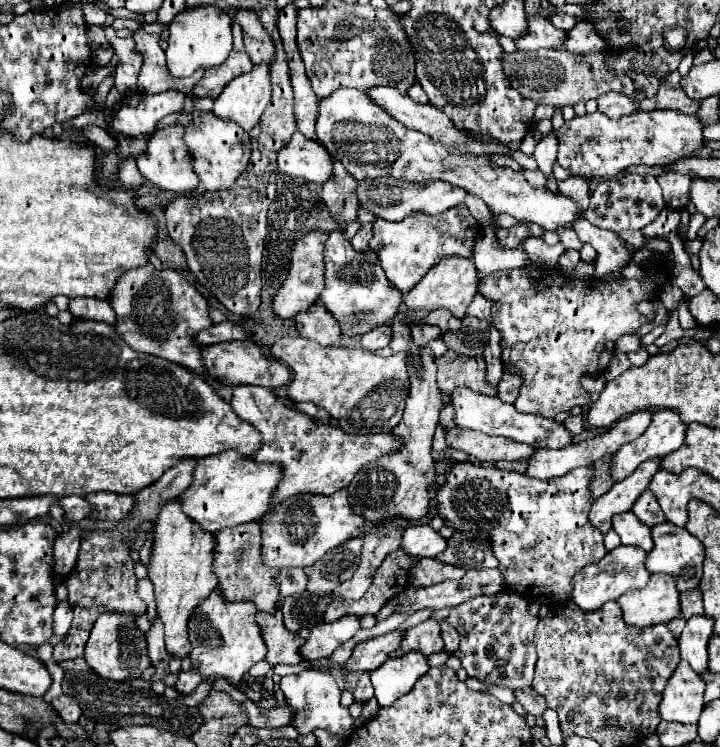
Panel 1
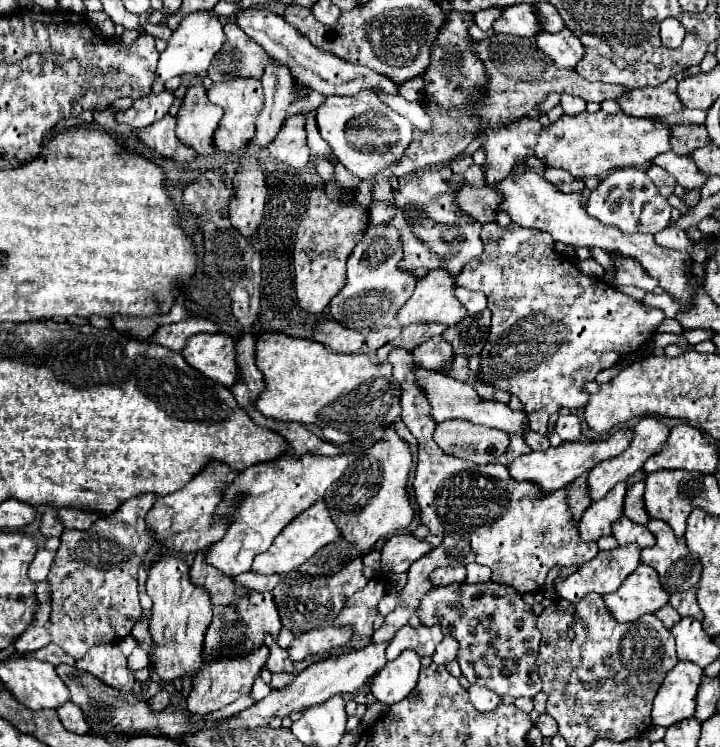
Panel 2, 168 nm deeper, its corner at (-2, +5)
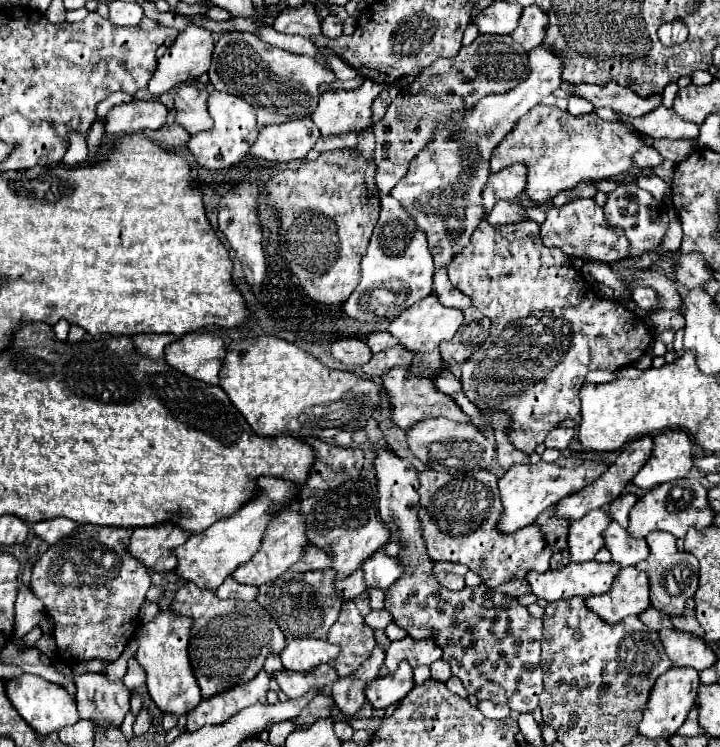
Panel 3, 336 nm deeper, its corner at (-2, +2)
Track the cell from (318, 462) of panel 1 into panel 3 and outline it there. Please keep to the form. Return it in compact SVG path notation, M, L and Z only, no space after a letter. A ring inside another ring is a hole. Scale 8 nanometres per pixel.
M262 476L256 480L256 494L242 506L242 510L234 512L232 516L214 522L210 528L206 528L202 534L194 534L184 542L182 546L174 548L174 554L178 556L176 572L188 582L196 582L200 588L216 590L238 566L246 564L262 546L266 528L270 522L290 508L298 508L298 502L302 502L302 490L284 478L274 476Z

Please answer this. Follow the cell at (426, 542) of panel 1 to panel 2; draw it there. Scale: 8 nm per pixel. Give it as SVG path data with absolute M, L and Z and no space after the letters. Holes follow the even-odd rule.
M410 533L388 537L380 549L380 571L378 571L378 575L390 577L390 575L404 573L410 569L410 565L416 559L420 559L428 551L430 551L430 545L426 541L414 539Z

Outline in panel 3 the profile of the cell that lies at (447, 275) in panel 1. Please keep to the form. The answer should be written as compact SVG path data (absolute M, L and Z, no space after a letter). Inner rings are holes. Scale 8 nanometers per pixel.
M428 294L426 298L422 298L422 302L416 302L414 306L410 306L410 310L404 310L404 314L394 318L390 322L388 332L394 338L398 338L400 344L404 344L408 350L414 352L414 360L410 364L410 372L434 378L436 372L444 366L440 350L438 350L438 344L442 340L450 340L456 334L456 330L462 326L462 322L464 322L462 310L446 308L446 306L440 304L436 294Z

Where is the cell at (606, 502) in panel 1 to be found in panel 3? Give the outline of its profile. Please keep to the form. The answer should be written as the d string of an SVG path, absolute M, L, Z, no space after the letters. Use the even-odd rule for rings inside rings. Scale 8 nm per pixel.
M598 508L586 514L580 520L570 524L568 532L568 546L570 546L570 560L572 562L586 562L596 556L596 552L604 546L602 532L612 522L606 508Z

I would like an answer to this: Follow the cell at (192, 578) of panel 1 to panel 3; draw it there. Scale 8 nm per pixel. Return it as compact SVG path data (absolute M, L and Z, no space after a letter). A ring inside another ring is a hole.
M160 610L152 622L142 624L140 628L140 646L136 652L138 664L146 670L146 686L150 698L164 712L172 712L176 716L186 714L200 702L200 688L190 664L188 656L188 640L190 640L192 620L168 610Z

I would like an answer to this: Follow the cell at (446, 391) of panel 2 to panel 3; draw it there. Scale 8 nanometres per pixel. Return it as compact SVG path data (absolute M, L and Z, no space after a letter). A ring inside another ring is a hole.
M392 368L388 374L382 376L384 380L384 386L388 390L388 396L390 396L390 404L392 404L392 422L400 428L410 428L426 418L438 418L438 416L444 416L448 420L454 420L454 422L470 422L470 416L466 416L460 406L446 394L442 394L434 382L430 378L422 378L422 376L416 376L412 374L408 368Z

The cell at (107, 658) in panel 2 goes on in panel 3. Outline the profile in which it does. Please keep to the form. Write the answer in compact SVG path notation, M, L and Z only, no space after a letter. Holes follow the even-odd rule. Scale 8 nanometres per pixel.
M86 672L74 678L76 682L76 702L78 702L78 712L80 718L92 720L98 726L120 726L126 712L130 710L130 690L124 686L122 680L108 680L104 672Z

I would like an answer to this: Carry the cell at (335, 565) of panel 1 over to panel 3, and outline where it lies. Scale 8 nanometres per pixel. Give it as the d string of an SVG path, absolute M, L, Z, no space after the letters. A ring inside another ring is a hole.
M310 546L306 550L306 556L302 558L302 562L296 562L292 566L292 570L296 572L308 572L308 570L326 570L326 568L332 568L332 558L326 550L322 548L316 548L316 546Z

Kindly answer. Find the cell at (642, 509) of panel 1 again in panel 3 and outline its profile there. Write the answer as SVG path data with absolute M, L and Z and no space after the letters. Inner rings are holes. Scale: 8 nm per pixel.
M620 494L614 502L610 502L608 512L612 516L612 520L616 520L620 526L628 528L628 514L632 510L632 506L636 504L638 496L636 494Z

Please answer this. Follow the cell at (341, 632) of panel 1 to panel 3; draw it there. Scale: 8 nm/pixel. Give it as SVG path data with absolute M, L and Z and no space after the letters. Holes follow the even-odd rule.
M294 638L280 652L280 658L282 658L282 664L286 670L308 672L316 664L322 664L322 662L328 662L330 658L336 658L338 652L340 652L340 646L330 644L328 640Z

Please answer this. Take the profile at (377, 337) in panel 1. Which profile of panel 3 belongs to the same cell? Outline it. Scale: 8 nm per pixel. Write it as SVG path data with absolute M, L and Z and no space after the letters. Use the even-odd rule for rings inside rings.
M376 332L368 338L368 346L370 350L376 354L376 352L382 352L382 350L388 350L392 348L394 344L398 344L398 340L394 336L390 336L388 332Z

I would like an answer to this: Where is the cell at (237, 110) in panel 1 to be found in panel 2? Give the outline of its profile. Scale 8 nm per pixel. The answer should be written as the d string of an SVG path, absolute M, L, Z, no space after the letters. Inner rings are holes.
M240 77L240 79L214 83L208 89L208 99L210 99L210 103L220 105L224 109L224 117L218 125L218 131L214 131L216 151L220 151L220 153L238 153L254 137L256 119L258 119L258 113L262 111L262 101L264 101L262 83L258 79L250 79L250 77L248 79Z

